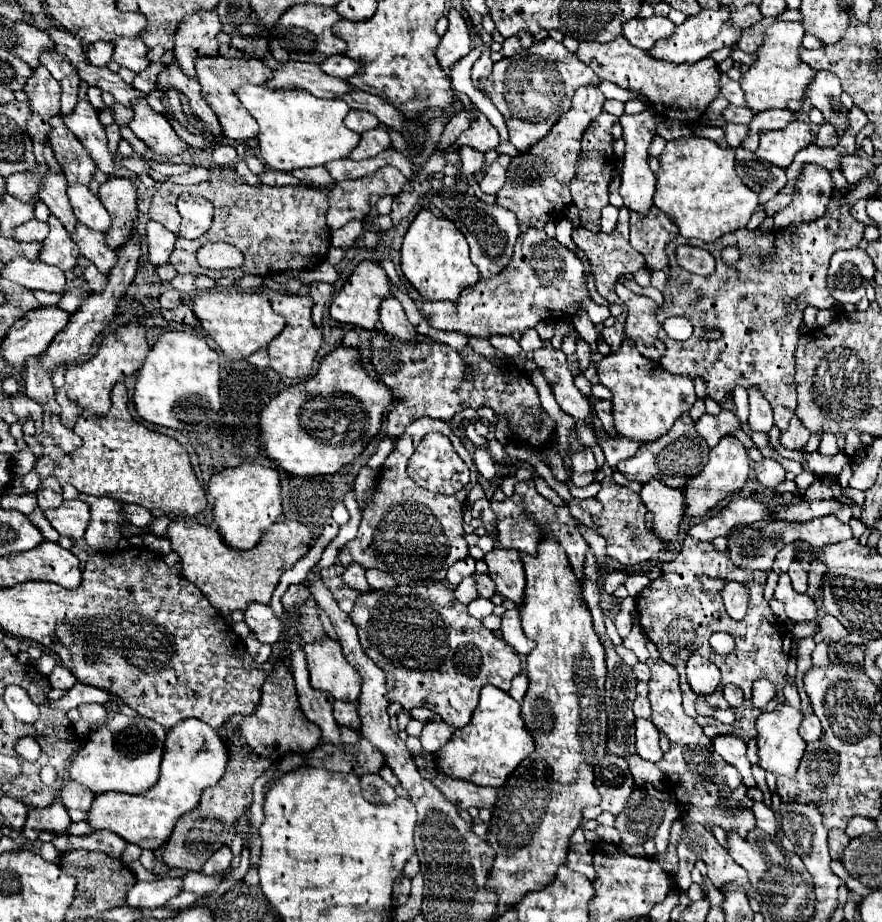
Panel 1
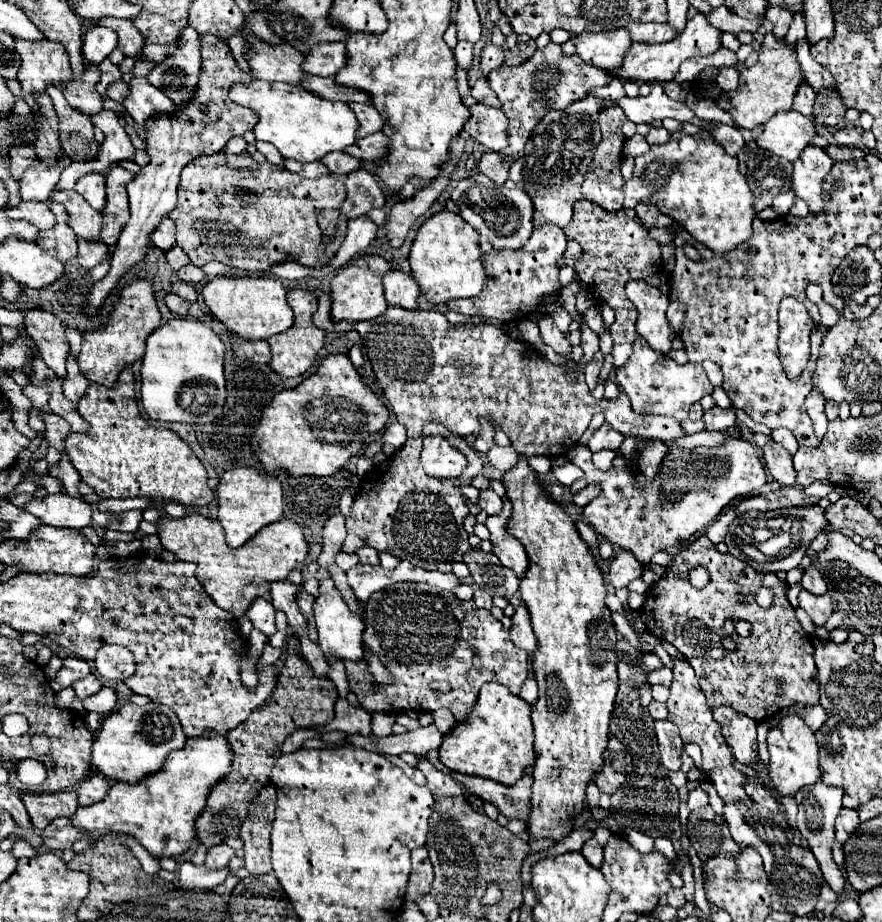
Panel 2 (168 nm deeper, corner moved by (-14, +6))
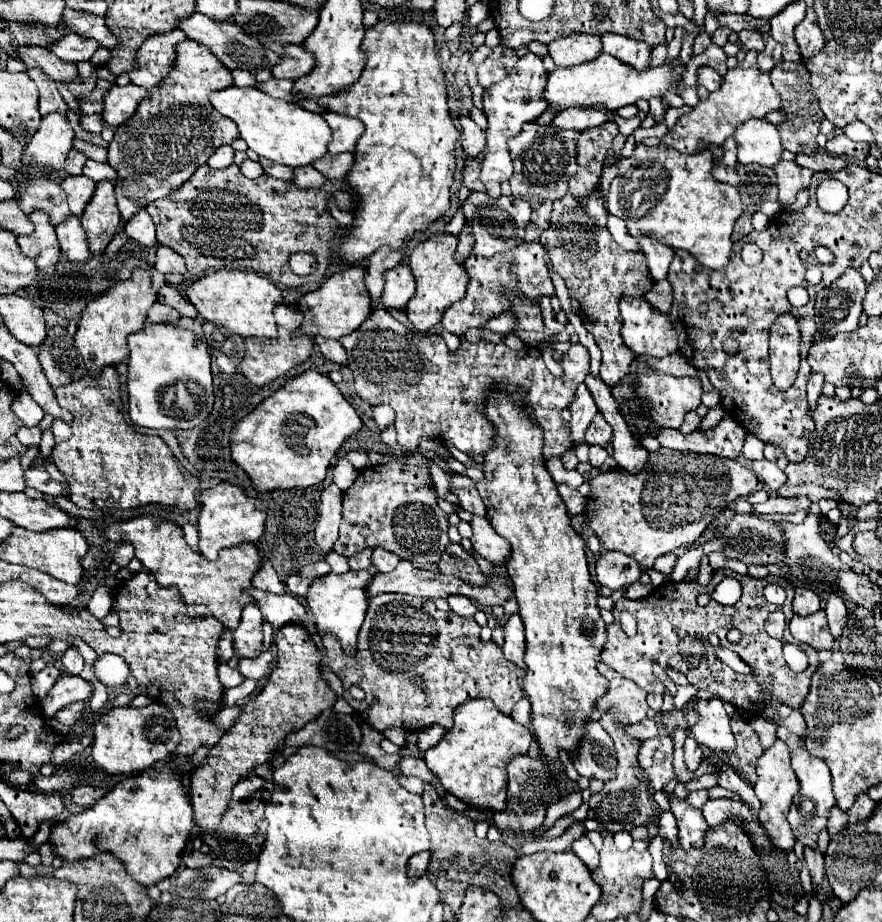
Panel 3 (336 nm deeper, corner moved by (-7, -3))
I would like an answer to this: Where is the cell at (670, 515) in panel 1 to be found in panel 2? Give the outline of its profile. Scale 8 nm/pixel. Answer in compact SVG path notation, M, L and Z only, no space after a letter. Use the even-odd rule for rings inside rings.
M652 440L648 442L646 448L640 450L640 470L644 476L648 476L648 480L654 480L660 472L660 462L664 462L664 456L668 454L668 448L658 442L658 440Z

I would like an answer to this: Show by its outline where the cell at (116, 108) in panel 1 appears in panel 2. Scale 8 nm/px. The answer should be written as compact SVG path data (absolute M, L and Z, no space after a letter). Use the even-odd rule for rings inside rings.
M118 80L118 82L114 82L114 84L108 88L108 96L110 96L112 100L116 100L116 102L122 102L126 94L128 94L128 84L126 84L124 80Z

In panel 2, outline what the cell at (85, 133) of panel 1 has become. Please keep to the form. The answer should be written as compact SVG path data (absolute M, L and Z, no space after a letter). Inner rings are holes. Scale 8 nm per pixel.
M88 66L86 74L80 80L70 78L62 92L68 100L68 104L80 112L84 112L86 116L94 116L102 110L102 96L96 92L96 82L100 80L100 70L98 66Z

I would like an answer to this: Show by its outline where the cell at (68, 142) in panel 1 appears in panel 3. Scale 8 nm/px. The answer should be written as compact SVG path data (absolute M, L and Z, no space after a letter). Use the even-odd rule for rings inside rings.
M29 69L27 73L37 83L37 89L39 89L39 113L47 115L47 113L57 111L57 113L65 115L67 103L63 101L61 93L53 85L53 81L49 81L49 77L45 77L45 73L41 73L41 69Z

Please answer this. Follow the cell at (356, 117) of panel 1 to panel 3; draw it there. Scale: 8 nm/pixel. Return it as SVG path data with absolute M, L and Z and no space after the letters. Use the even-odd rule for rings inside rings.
M323 113L325 121L329 123L329 127L333 129L333 141L329 143L329 155L339 155L345 151L355 151L357 139L363 133L361 121L353 119L353 117L345 117L339 113Z

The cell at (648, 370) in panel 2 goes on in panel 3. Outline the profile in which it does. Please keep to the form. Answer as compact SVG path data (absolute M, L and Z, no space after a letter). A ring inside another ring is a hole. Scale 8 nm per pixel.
M645 369L641 375L635 375L635 383L637 383L637 397L645 403L649 401L649 405L653 407L649 411L649 417L661 427L679 429L685 413L697 409L701 403L703 391L701 391L701 383L697 377L673 377L673 375L661 375L657 371Z

